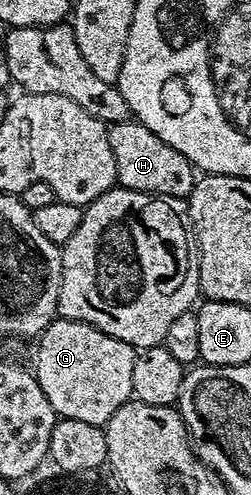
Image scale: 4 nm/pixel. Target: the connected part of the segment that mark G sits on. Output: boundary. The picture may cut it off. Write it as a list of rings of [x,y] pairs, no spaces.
[[[58,316],[36,339],[35,345],[37,383],[60,417],[104,427],[106,420],[133,398],[131,371],[138,351],[131,344],[115,340],[115,336],[107,336],[107,332],[86,322]]]

